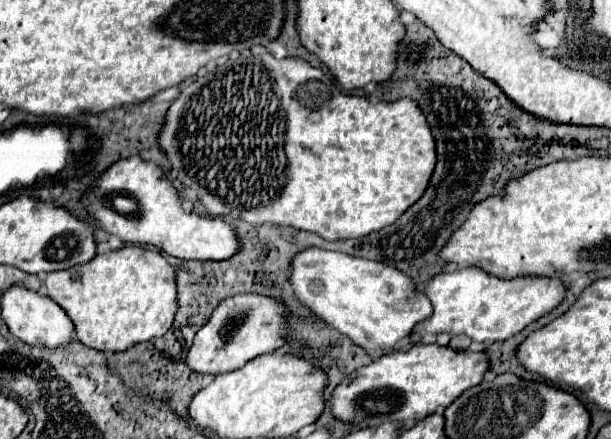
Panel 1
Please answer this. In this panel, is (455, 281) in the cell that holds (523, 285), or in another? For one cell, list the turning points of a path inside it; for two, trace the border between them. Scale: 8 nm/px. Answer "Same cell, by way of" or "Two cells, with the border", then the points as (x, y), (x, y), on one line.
Same cell, by way of (476, 294), (456, 280)

